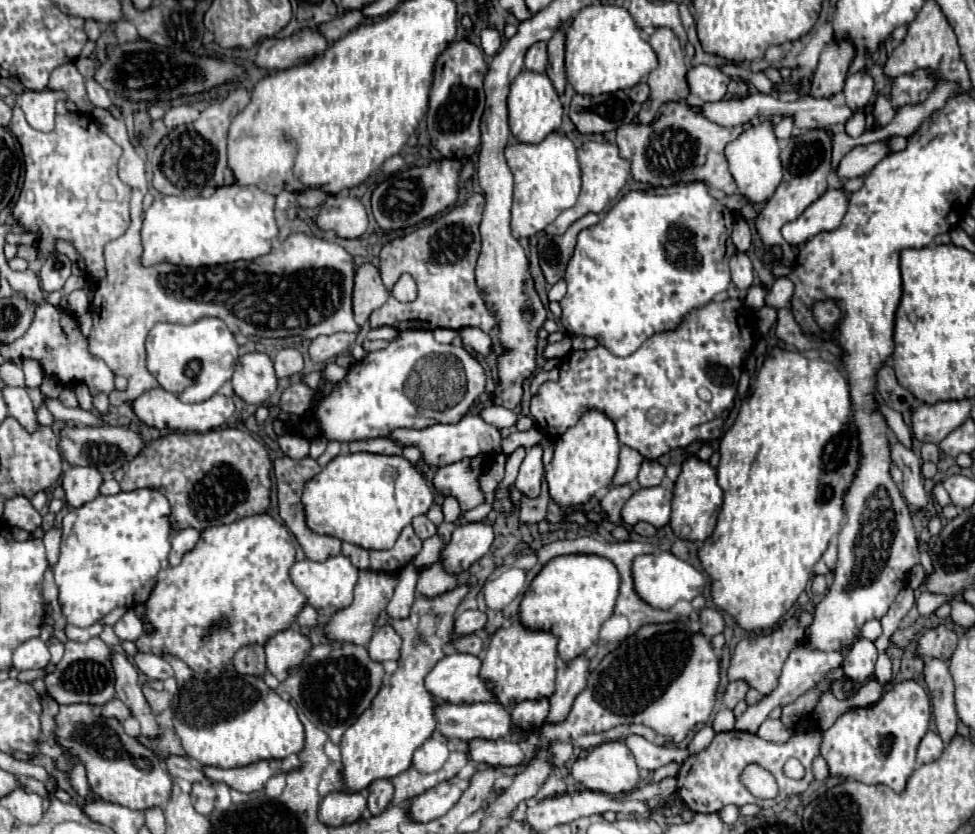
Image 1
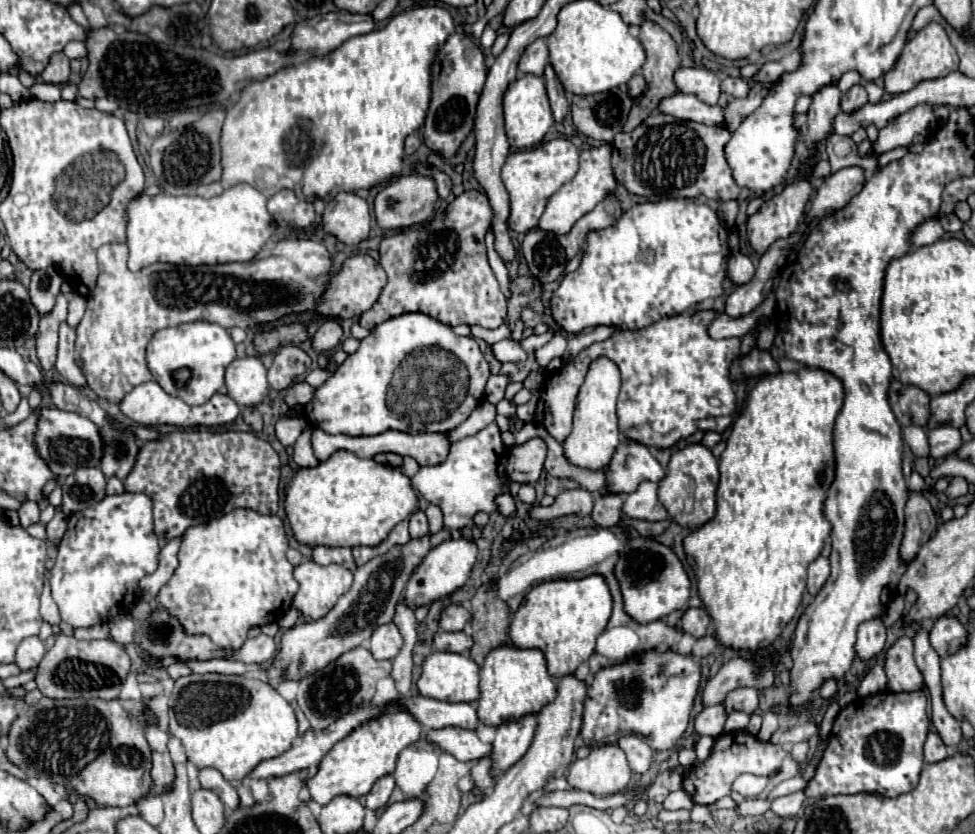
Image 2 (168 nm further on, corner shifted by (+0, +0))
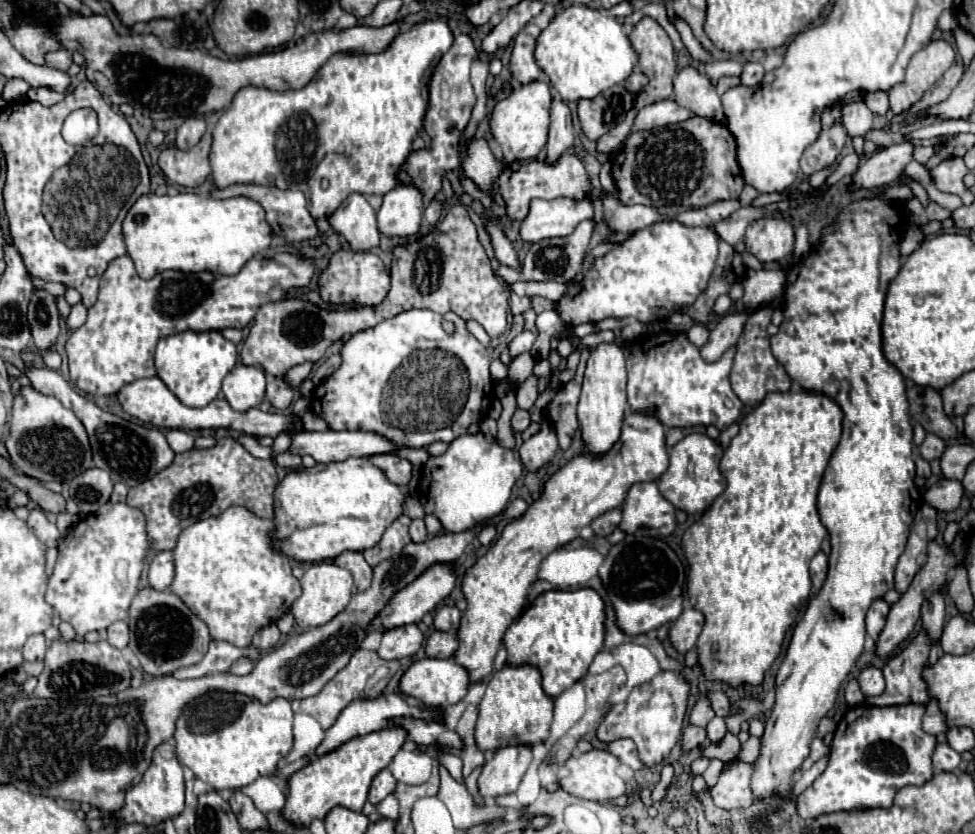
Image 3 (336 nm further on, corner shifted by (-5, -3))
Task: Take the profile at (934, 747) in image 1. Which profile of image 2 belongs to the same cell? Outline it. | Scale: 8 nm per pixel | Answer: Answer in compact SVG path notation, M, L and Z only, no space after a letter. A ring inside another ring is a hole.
M930 732L924 744L924 760L926 762L942 762L948 758L948 748L936 732Z

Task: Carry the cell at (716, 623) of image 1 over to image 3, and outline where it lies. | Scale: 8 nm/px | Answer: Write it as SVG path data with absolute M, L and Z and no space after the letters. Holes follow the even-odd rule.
M687 607L681 613L681 617L671 625L671 631L669 631L669 639L673 641L675 649L681 653L687 653L689 649L693 649L701 635L703 623L705 623L703 613L693 607Z

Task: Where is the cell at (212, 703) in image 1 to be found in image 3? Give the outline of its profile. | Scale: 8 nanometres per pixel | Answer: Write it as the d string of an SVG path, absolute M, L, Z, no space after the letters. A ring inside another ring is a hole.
M207 691L201 697L187 703L177 719L177 759L187 765L195 777L207 781L217 791L241 789L253 783L259 775L269 775L277 769L277 763L293 749L293 711L287 699L277 697L269 703L261 703L243 693Z

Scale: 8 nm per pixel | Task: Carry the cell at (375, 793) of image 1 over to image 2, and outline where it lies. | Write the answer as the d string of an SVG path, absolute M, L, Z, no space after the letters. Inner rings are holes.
M392 774L390 776L382 776L382 780L376 780L372 790L366 796L366 808L378 810L378 808L386 806L392 790L394 790L394 776Z

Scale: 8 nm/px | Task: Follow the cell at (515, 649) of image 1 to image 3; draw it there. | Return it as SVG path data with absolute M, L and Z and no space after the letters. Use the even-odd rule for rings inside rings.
M505 665L489 681L487 691L479 703L479 719L475 727L475 741L481 751L495 751L515 743L545 743L553 723L555 699L543 691L541 673L533 665Z

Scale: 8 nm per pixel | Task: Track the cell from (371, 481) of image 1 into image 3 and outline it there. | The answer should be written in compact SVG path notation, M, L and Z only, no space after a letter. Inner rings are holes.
M349 457L341 463L317 463L315 467L311 469L297 469L297 471L291 471L281 483L279 487L275 489L275 525L279 527L279 531L275 531L275 539L281 541L281 551L287 551L289 557L297 559L297 561L309 561L309 563L317 563L317 561L323 561L323 559L333 559L335 555L343 553L343 551L365 551L365 549L371 549L379 543L381 535L385 533L385 529L397 519L403 515L403 503L405 503L405 493L401 491L401 487L397 487L395 483L391 483L383 471L379 471L379 467L375 467L369 459L363 459L363 457Z

